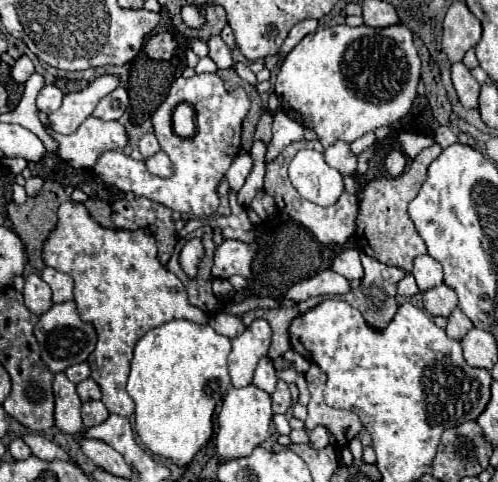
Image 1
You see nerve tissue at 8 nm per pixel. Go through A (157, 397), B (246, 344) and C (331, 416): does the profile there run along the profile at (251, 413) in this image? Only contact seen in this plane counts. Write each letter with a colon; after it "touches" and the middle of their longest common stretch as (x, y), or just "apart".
A: touches (216, 411)
B: touches (240, 386)
C: apart

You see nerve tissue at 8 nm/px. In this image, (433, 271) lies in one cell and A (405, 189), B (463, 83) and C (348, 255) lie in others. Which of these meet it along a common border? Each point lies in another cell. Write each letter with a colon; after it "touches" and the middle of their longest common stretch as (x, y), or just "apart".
A: touches (414, 258)
B: apart
C: apart

